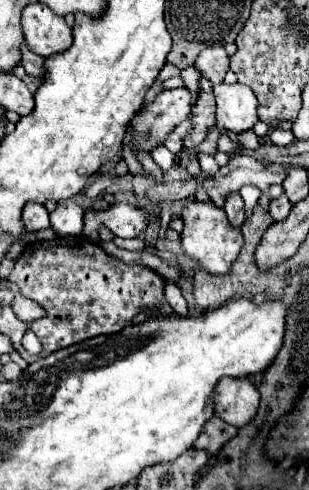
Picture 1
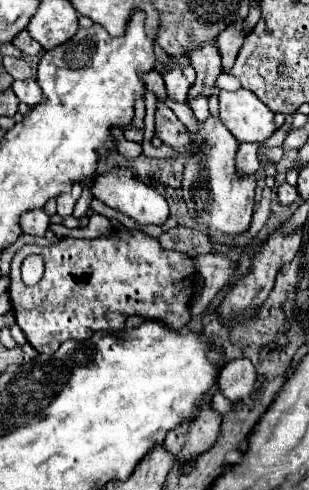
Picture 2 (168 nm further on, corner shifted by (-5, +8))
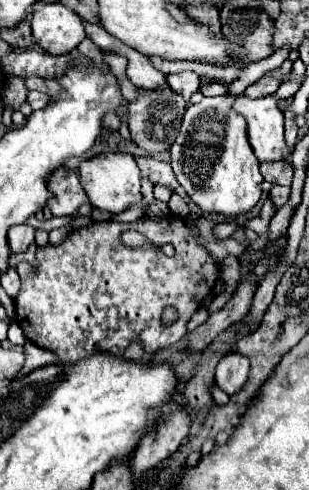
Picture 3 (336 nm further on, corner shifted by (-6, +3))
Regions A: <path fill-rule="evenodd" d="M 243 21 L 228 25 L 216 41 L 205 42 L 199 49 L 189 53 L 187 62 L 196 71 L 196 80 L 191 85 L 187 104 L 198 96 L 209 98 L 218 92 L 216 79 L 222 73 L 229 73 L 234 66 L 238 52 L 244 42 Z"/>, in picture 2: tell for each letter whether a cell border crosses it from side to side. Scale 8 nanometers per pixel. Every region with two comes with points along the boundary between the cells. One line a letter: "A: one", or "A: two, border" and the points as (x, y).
A: two, border (216, 41), (221, 70), (223, 72)

